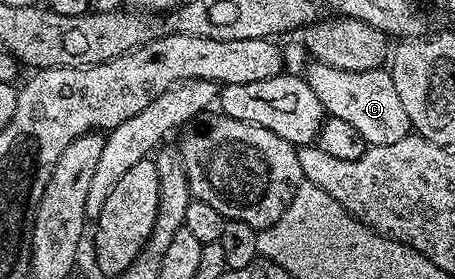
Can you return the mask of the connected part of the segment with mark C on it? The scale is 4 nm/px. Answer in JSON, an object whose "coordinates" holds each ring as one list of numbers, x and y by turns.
{"coordinates":[[314,62,311,65,311,68,304,72,304,79,310,83,312,90,316,90,316,98,320,98,323,108,329,115,340,118,343,122,349,122,366,139,367,145,400,142,400,138,411,135,408,113,404,111,404,105,400,102,400,94,396,94,396,86,385,67,373,68,367,72,345,72,336,70,327,64]]}

